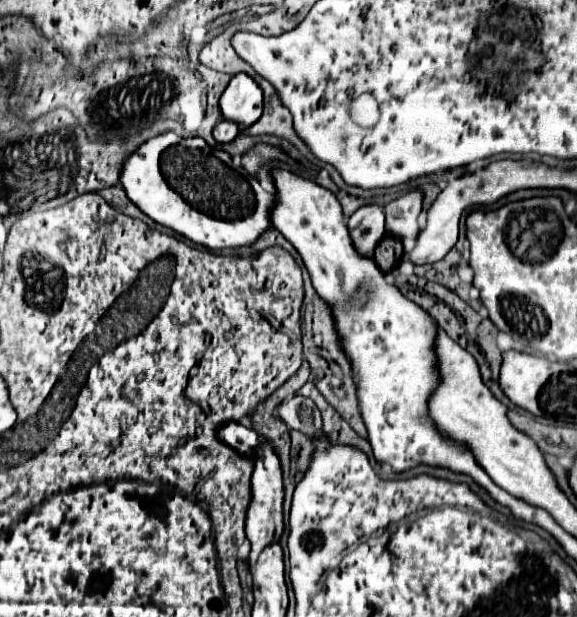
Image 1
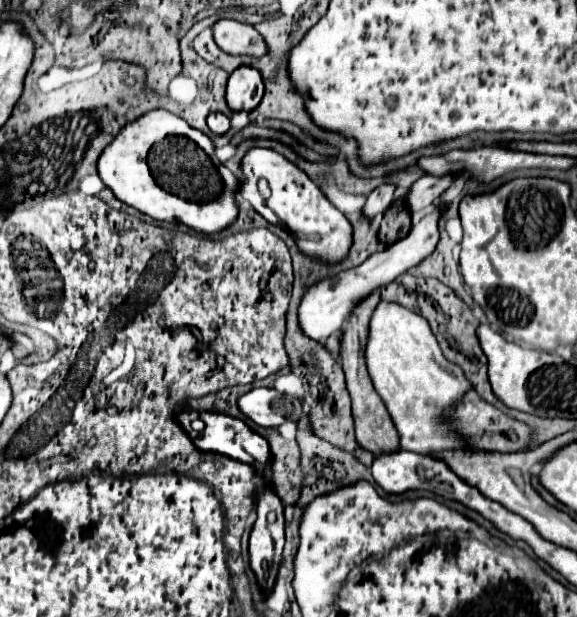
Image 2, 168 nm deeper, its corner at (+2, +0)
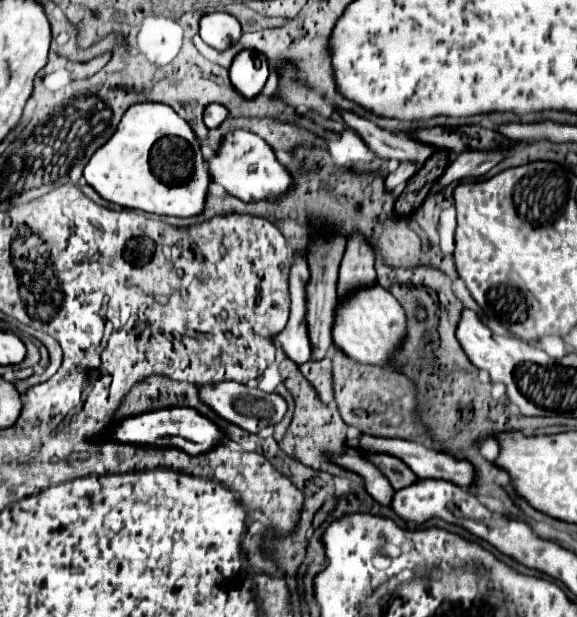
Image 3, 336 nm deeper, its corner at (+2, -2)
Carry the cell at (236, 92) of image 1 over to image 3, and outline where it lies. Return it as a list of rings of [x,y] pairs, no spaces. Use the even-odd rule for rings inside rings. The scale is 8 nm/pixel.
[[[242,50],[232,66],[230,66],[230,82],[236,88],[236,92],[248,100],[256,98],[268,80],[268,62],[266,56],[252,52],[252,50]]]

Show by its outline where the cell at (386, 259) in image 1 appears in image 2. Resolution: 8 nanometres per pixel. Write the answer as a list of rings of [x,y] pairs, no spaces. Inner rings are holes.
[[[398,198],[392,202],[392,206],[384,212],[384,218],[380,222],[378,238],[382,244],[396,242],[404,238],[410,232],[410,210],[404,198]]]

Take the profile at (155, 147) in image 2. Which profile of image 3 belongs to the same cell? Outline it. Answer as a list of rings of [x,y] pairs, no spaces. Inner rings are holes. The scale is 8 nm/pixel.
[[[142,102],[128,108],[112,138],[86,164],[84,178],[104,200],[122,208],[192,218],[200,216],[206,206],[208,186],[212,182],[206,164],[198,138],[186,120],[168,104]]]

